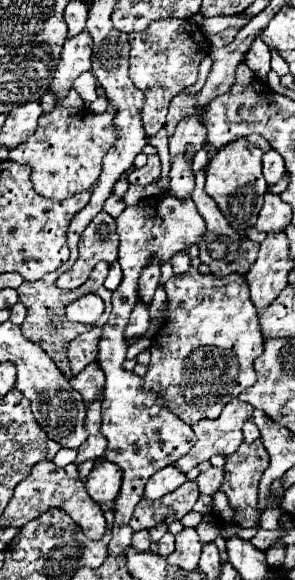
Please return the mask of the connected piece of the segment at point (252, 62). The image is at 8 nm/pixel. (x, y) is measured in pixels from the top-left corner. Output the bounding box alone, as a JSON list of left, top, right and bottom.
[246,36,270,78]

